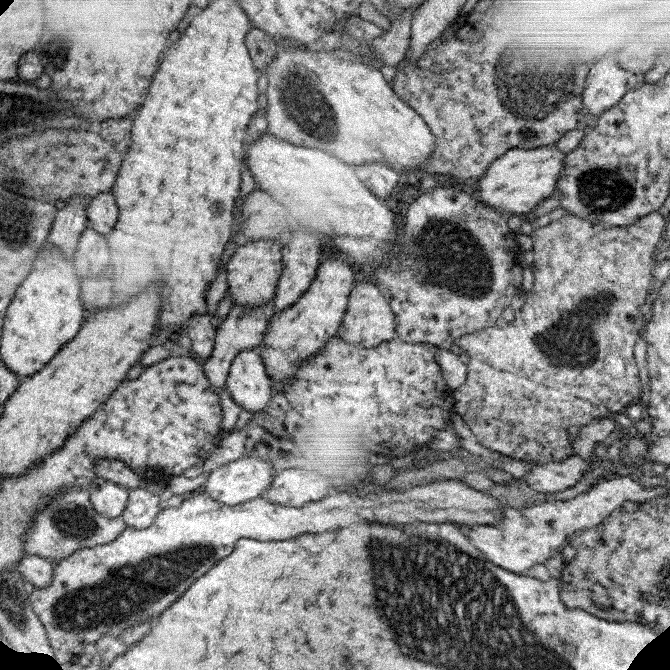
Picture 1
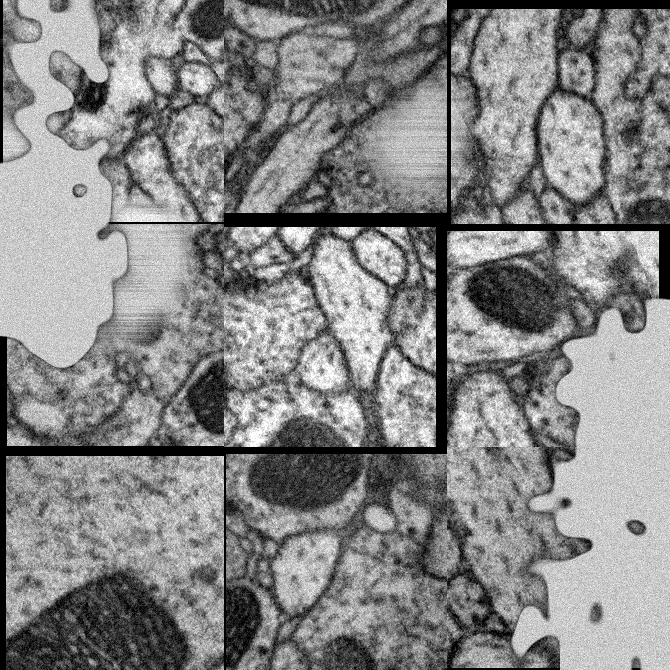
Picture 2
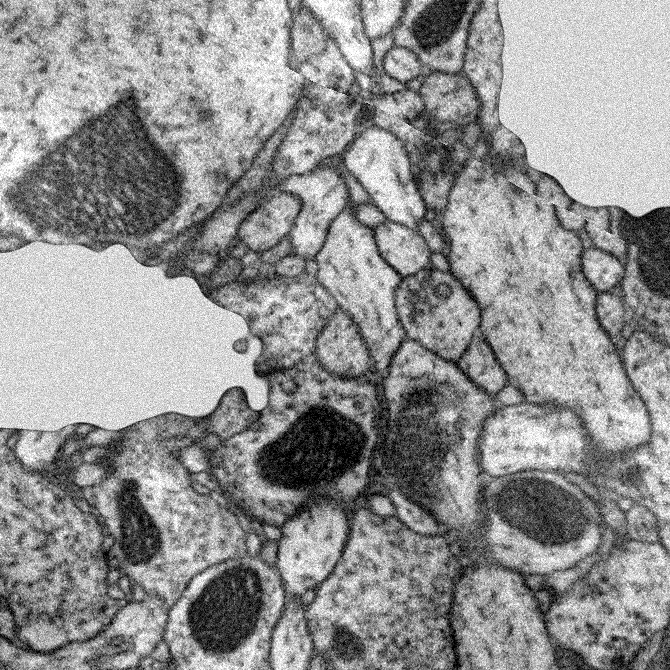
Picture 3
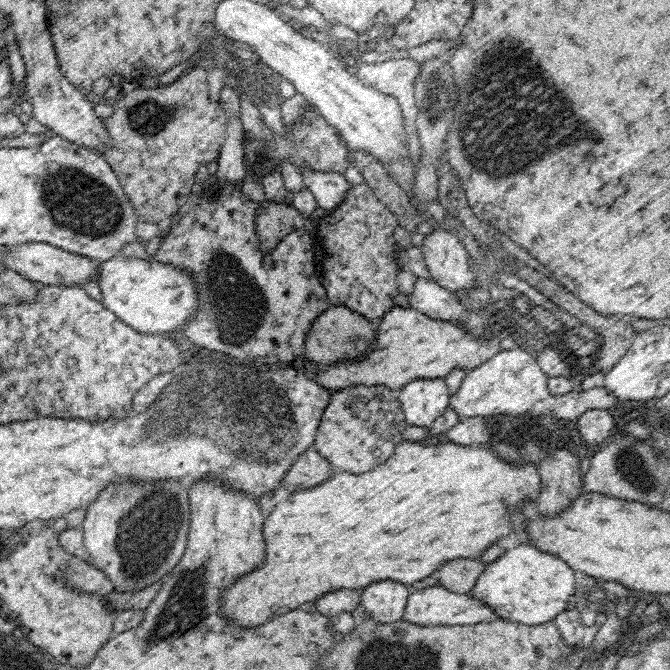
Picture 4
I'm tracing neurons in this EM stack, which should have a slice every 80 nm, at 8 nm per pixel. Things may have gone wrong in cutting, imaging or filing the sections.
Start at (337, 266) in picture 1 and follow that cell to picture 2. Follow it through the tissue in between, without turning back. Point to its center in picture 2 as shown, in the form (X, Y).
(359, 306)

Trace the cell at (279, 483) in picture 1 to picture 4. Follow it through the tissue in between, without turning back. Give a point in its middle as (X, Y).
(447, 263)

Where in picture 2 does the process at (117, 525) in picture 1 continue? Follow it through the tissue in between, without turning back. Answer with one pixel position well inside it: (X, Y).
(221, 2)

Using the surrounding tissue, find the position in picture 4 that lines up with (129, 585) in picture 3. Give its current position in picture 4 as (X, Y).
(105, 103)

